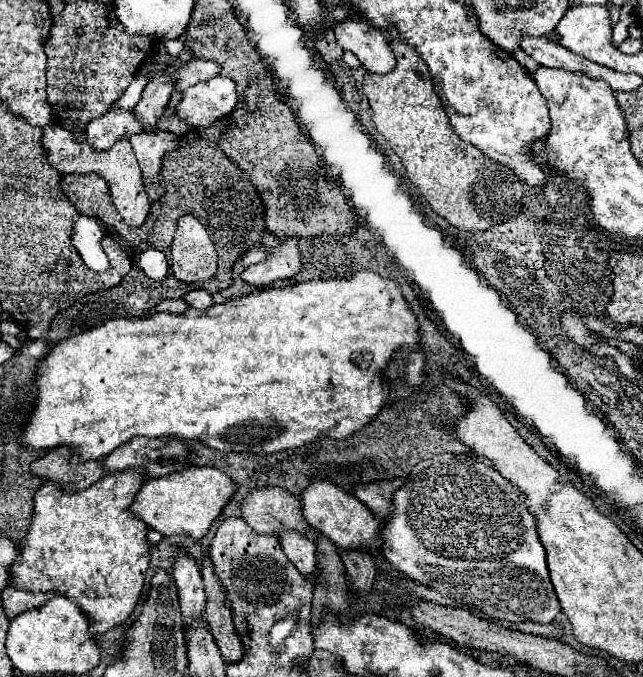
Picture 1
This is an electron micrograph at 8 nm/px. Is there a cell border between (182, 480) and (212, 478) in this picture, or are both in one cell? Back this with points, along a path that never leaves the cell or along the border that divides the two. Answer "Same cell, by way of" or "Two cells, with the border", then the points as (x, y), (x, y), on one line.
Same cell, by way of (203, 490)

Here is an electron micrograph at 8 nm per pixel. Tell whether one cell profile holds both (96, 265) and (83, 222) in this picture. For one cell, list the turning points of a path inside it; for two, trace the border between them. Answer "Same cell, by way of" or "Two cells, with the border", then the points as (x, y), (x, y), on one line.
Same cell, by way of (87, 244)

